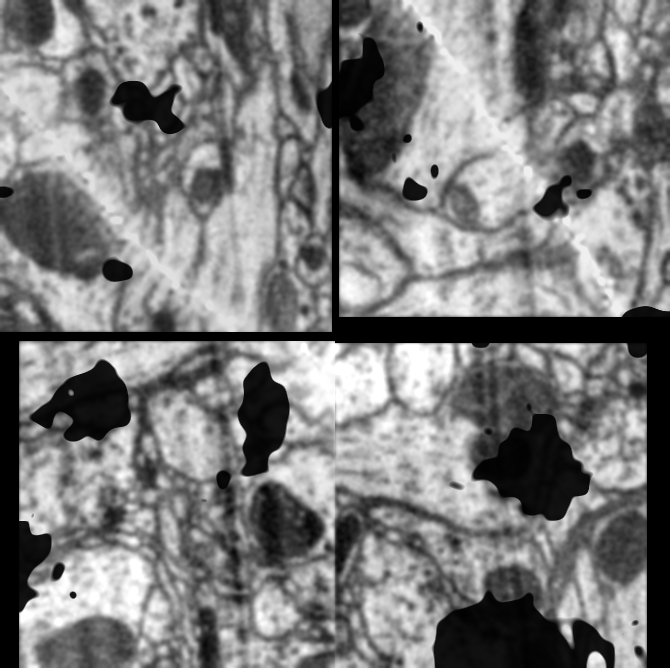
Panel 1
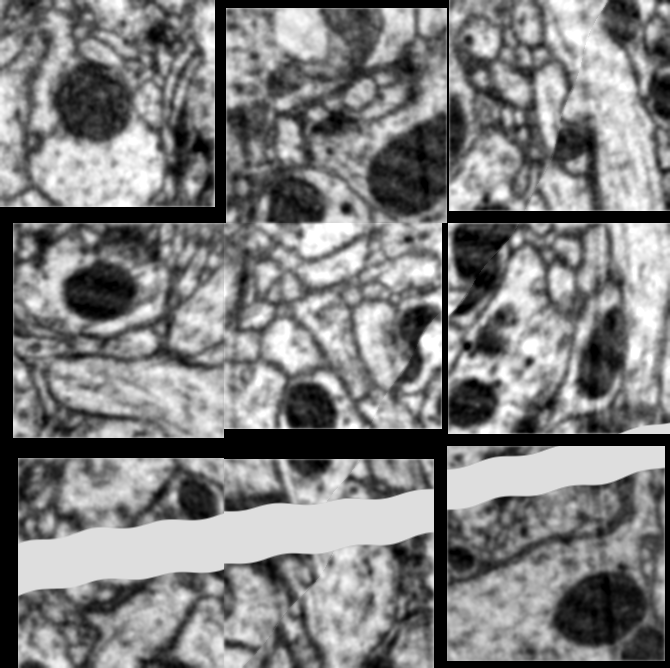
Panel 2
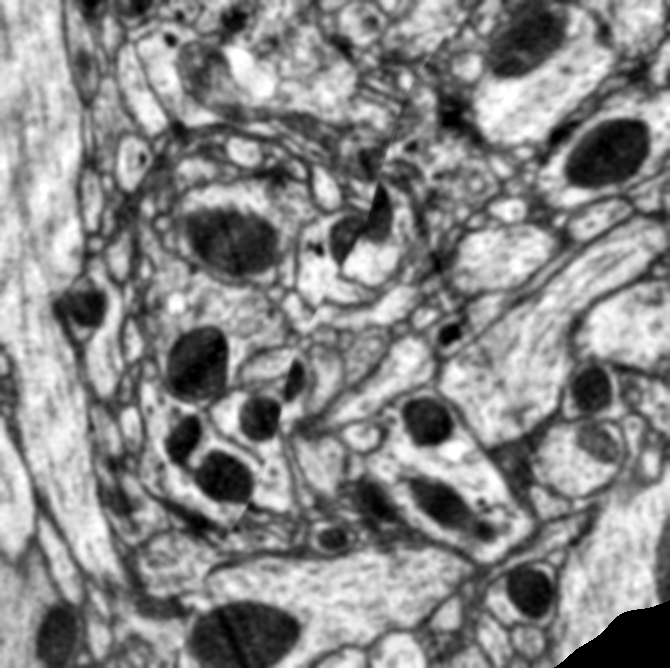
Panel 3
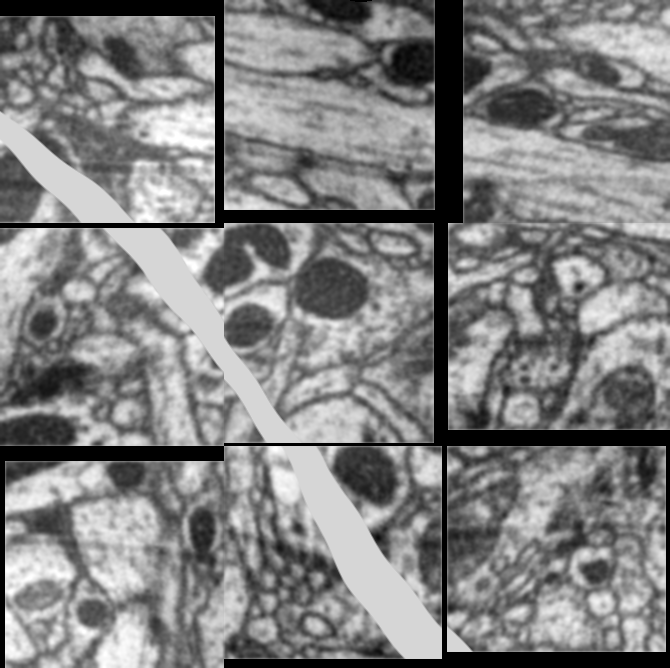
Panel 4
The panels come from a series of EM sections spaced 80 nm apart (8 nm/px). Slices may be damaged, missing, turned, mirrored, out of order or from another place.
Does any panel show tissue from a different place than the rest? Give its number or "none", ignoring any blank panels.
none

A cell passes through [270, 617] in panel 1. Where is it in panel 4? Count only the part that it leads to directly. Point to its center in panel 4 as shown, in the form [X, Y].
[428, 468]

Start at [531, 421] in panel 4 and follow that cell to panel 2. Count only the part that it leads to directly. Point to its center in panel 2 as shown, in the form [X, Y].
[360, 92]

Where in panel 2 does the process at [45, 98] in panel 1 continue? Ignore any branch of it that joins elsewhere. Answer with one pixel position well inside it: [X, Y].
[404, 271]

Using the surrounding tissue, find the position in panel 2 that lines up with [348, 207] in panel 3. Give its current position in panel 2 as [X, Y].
[283, 172]

